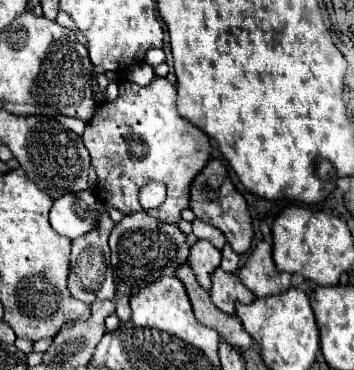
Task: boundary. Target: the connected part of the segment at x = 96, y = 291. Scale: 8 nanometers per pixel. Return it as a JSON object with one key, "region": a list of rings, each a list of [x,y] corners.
{"region":[[[98,201],[100,217],[98,225],[92,229],[92,233],[84,233],[76,241],[72,241],[72,255],[70,255],[70,277],[68,277],[68,289],[70,293],[84,301],[84,303],[94,303],[96,299],[110,299],[116,293],[116,285],[112,283],[110,277],[110,247],[108,247],[108,235],[114,227],[114,221],[104,209],[104,203]]]}

